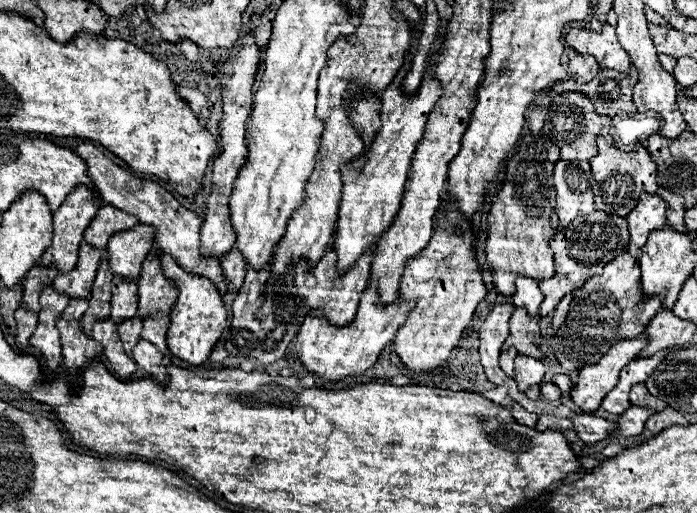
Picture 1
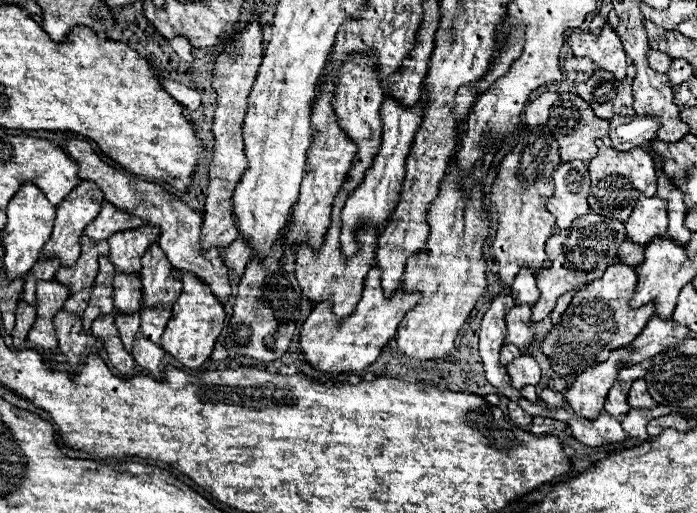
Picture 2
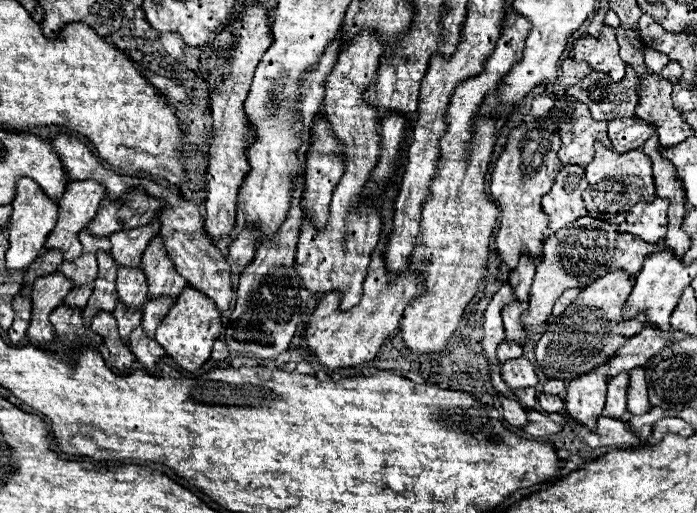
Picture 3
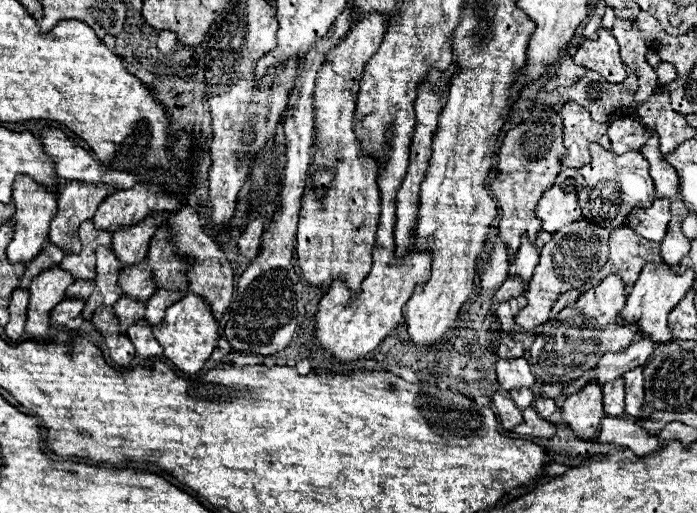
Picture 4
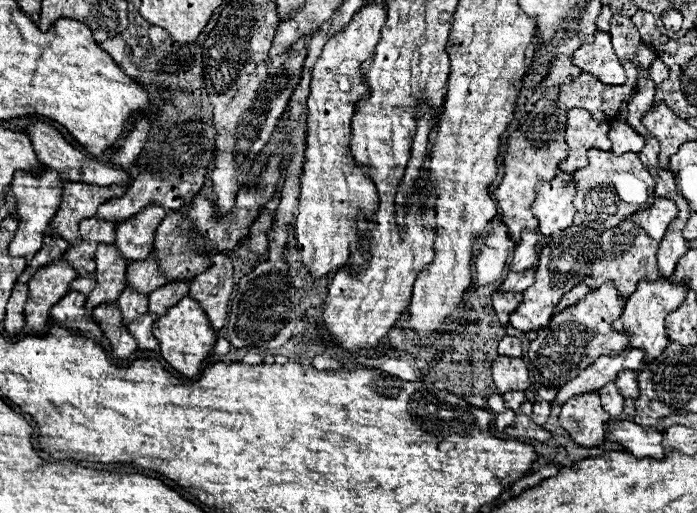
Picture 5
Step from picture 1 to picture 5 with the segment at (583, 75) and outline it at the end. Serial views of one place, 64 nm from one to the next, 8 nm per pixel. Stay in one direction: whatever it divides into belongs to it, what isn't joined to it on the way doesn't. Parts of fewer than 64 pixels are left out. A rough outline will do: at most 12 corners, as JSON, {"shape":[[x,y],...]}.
{"shape":[[566,56],[552,60],[546,86],[572,82],[582,70]]}

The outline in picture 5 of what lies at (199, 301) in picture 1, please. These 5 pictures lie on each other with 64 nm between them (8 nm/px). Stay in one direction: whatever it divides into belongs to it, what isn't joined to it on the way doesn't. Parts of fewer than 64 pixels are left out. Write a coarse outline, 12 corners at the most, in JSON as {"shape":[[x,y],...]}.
{"shape":[[182,298],[154,322],[160,354],[198,374],[218,334],[202,306]]}

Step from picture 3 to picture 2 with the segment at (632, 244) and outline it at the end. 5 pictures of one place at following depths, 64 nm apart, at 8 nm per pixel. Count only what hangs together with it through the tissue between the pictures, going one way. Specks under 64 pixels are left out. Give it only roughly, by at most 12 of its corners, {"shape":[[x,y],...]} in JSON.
{"shape":[[632,240],[620,246],[620,260],[638,266],[642,246]]}

